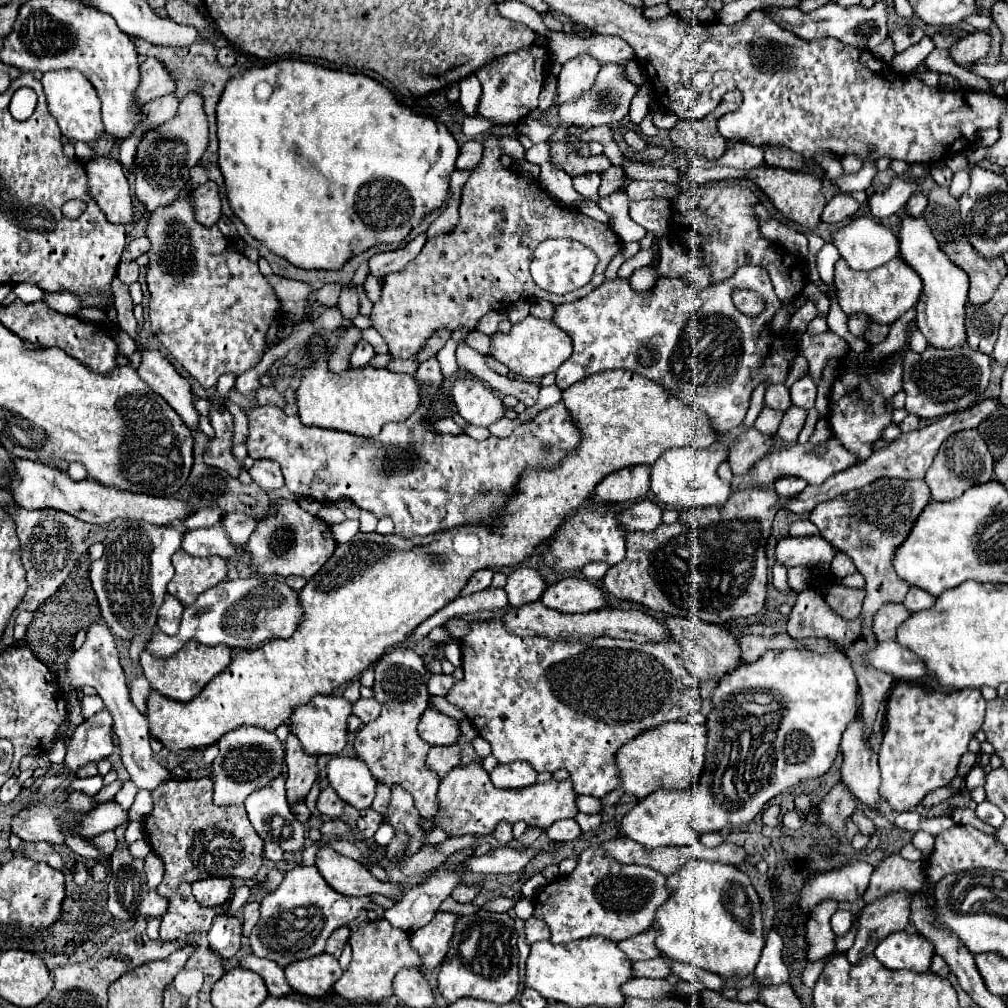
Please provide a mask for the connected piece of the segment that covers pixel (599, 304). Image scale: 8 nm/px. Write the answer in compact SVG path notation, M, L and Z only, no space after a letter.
M733 275L719 285L697 289L689 277L661 277L649 291L635 293L629 285L629 279L617 277L615 281L605 281L583 299L555 305L553 323L563 329L573 343L571 357L555 371L555 385L565 391L569 385L581 381L585 375L593 375L605 369L627 369L655 381L685 405L703 409L703 413L707 413L711 421L711 427L717 433L739 427L751 405L751 395L755 387L759 383L785 383L789 369L797 357L797 341L787 333L773 335L773 331L769 329L769 321L781 309L781 301L775 297L771 283L767 283L765 311L761 315L747 317L735 309L731 299L733 291L753 287L753 283L745 283L743 279L743 275Z

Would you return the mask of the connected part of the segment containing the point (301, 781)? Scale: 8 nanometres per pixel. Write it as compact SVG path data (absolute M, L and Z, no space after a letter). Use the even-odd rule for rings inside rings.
M289 735L285 743L285 765L287 765L287 803L293 807L295 803L303 801L317 779L317 757L303 753L299 739Z

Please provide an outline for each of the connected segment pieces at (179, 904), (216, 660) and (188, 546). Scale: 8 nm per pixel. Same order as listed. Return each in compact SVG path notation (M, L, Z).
M185 883L169 897L169 909L161 921L161 939L187 939L193 933L207 933L217 909L197 905L191 883Z
M189 641L175 657L151 657L151 653L141 653L141 667L145 677L149 679L151 687L159 691L165 697L171 697L175 701L191 701L217 673L221 673L231 663L231 649L227 645L207 647L199 641Z
M221 523L207 527L207 529L193 529L187 531L187 537L183 539L181 547L195 557L205 557L205 555L219 555L225 561L241 561L243 553L247 551L245 545L235 545L229 537L227 531L223 529Z

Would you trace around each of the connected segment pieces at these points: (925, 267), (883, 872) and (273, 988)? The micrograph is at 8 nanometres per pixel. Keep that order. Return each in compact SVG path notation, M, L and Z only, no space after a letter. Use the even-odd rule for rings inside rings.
M907 211L899 213L899 245L901 257L911 265L923 279L923 291L915 305L915 323L925 339L941 349L951 349L955 345L965 345L965 305L969 291L969 277L959 269L947 253L943 253L941 243L931 233L923 217L911 217Z
M893 855L883 859L879 867L873 871L871 885L867 887L863 899L865 903L875 901L879 897L885 897L891 889L907 889L915 893L917 889L921 889L923 883L925 883L925 877L923 877L921 863L907 861L901 855Z
M247 955L241 961L241 967L259 973L263 977L269 993L275 995L275 997L283 997L283 995L289 995L293 991L291 985L287 983L283 967L275 965L275 961L267 961L267 959L261 959L261 957L255 957L255 955Z

